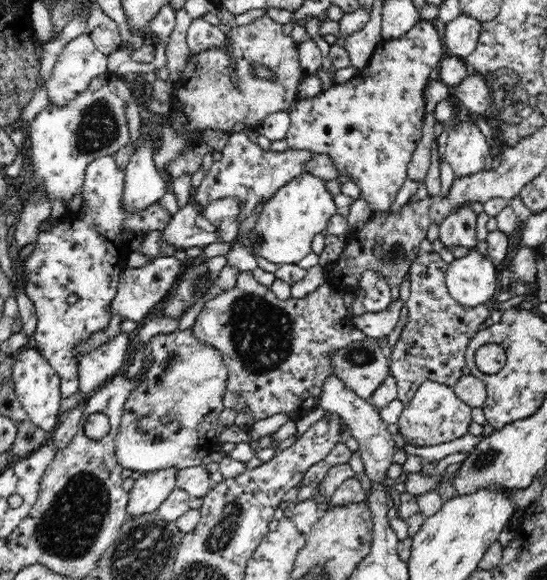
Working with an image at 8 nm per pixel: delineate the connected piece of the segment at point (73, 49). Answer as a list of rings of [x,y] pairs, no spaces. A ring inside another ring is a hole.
[[[89,31],[78,35],[72,40],[68,40],[62,48],[62,52],[57,59],[56,64],[52,68],[52,72],[49,74],[47,84],[49,102],[56,106],[66,106],[70,100],[74,100],[76,96],[88,88],[90,80],[98,74],[104,74],[108,70],[108,57],[103,52],[97,49],[94,41],[89,35]]]

